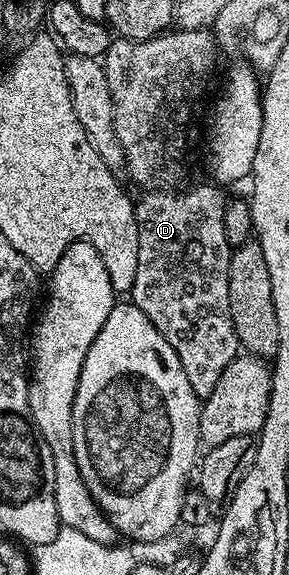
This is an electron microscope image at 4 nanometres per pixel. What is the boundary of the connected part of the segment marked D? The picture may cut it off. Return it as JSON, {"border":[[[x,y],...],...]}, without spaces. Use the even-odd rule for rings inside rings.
{"border":[[[207,183],[188,191],[147,189],[137,199],[137,281],[133,281],[129,292],[130,302],[153,321],[161,337],[173,345],[173,353],[181,357],[181,369],[185,369],[185,377],[189,377],[189,385],[193,385],[193,393],[197,393],[200,401],[213,393],[225,365],[229,365],[240,350],[233,317],[229,313],[229,261],[233,250],[229,241],[225,241],[225,213],[229,199],[219,192],[222,190],[218,186]]]}

